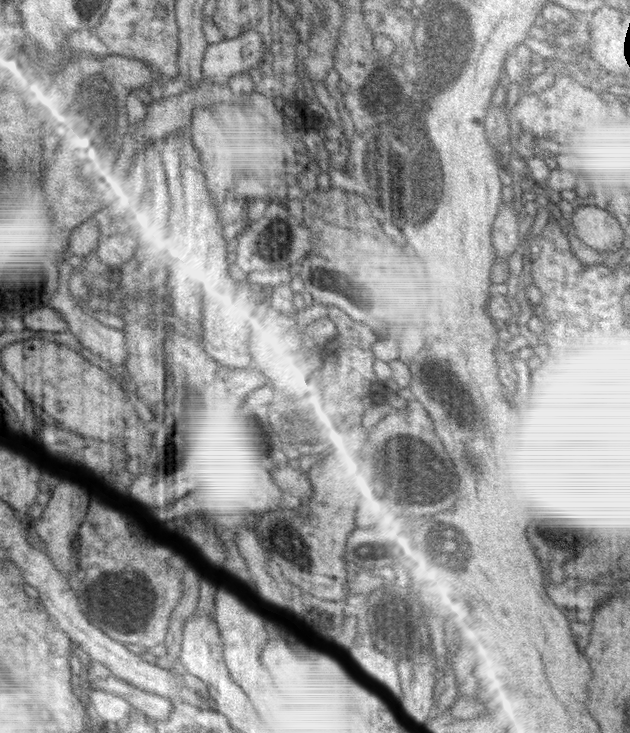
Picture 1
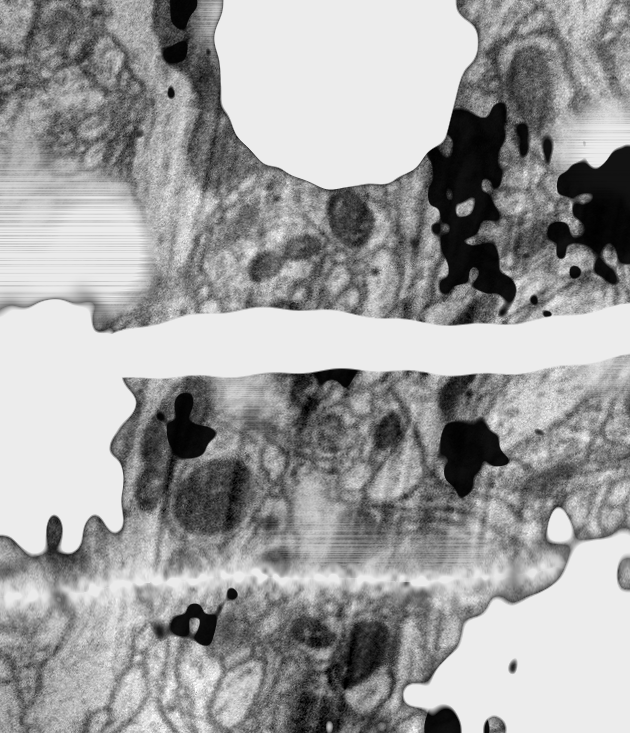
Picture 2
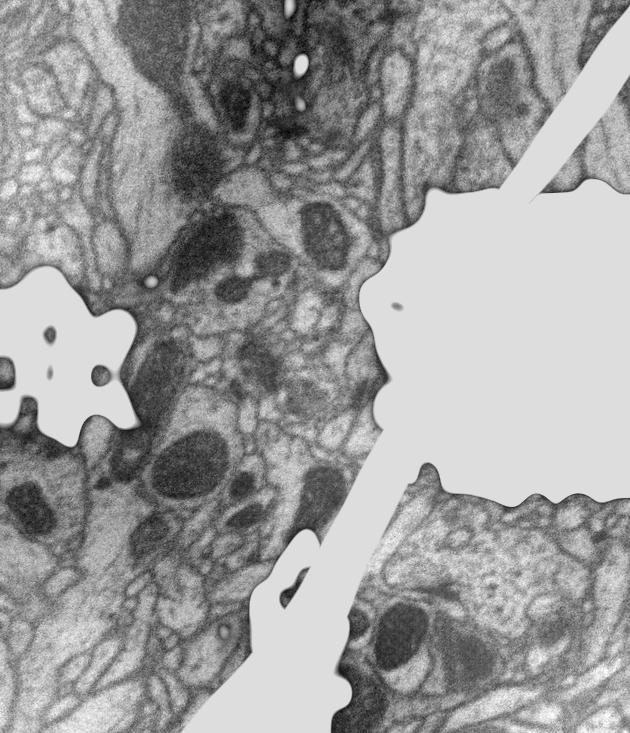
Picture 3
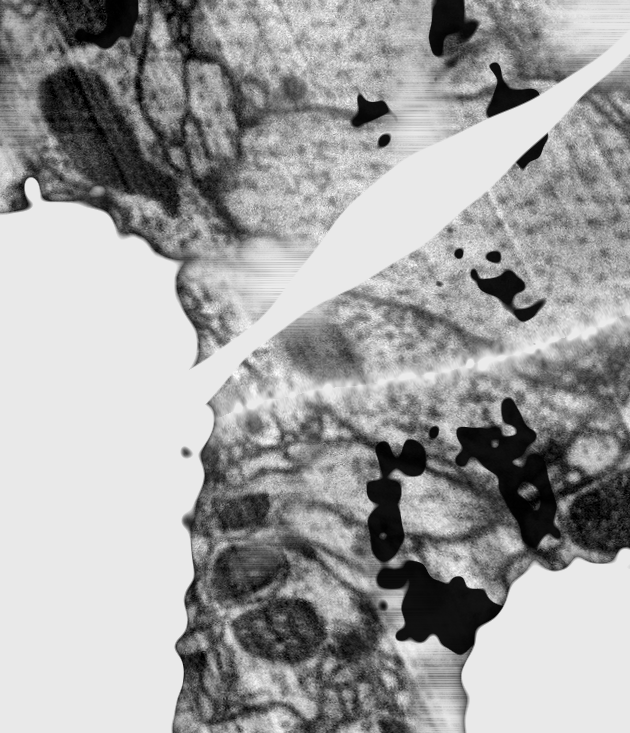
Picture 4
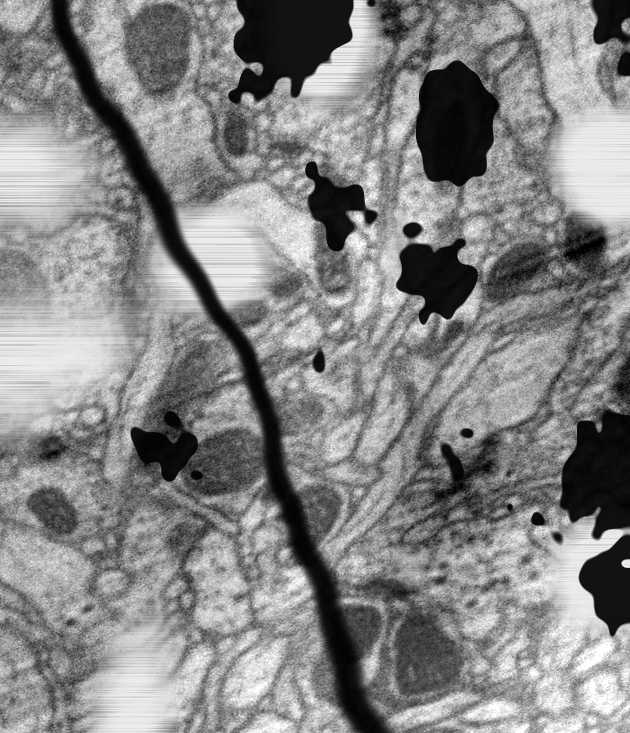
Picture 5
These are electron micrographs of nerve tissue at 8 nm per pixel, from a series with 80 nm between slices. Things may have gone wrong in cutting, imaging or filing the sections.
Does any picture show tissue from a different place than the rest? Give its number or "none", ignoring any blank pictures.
4

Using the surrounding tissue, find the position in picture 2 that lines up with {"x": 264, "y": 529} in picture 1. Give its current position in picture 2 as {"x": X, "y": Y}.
{"x": 372, "y": 528}

